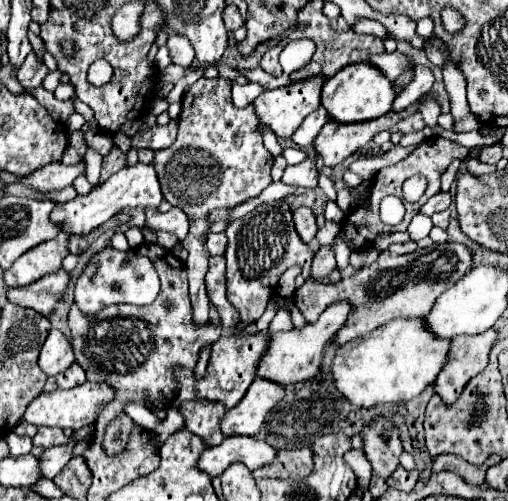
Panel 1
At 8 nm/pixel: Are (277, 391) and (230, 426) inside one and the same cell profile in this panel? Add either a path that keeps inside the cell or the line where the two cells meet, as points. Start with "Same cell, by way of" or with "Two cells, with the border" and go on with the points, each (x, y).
Same cell, by way of (238, 418), (229, 424)

